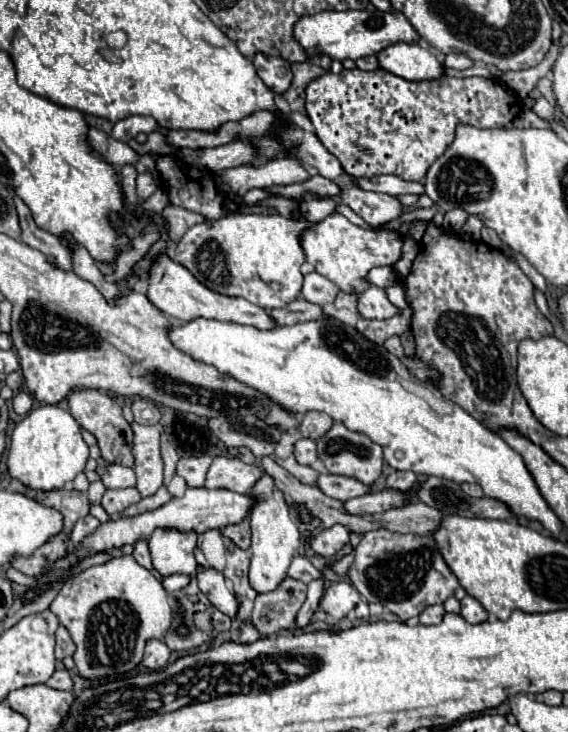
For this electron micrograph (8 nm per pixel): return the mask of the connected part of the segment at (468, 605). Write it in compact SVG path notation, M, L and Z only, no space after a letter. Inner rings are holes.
M465 595L465 599L461 601L461 617L469 623L483 623L489 617L489 613L483 609L483 605L475 597Z

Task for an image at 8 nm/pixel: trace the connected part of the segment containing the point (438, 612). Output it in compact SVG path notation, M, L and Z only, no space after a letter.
M433 605L433 607L425 609L425 611L419 615L419 621L421 621L423 625L437 625L437 623L443 619L443 615L445 615L443 605Z

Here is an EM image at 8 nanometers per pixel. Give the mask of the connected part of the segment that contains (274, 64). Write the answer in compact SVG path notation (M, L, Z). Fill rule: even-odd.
M257 53L253 57L253 65L257 69L257 75L261 81L273 91L273 93L285 93L291 85L293 74L290 64L277 57L267 57L263 53Z

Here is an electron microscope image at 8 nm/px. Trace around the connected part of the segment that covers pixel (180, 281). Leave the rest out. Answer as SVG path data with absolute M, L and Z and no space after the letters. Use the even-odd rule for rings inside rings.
M159 255L151 269L149 269L149 287L147 287L147 299L167 317L173 317L177 321L189 321L189 317L209 317L219 321L233 321L241 325L253 325L257 329L271 329L275 327L273 321L269 321L269 313L243 297L225 297L219 293L213 293L205 285L201 285L183 265L175 263L167 255Z

